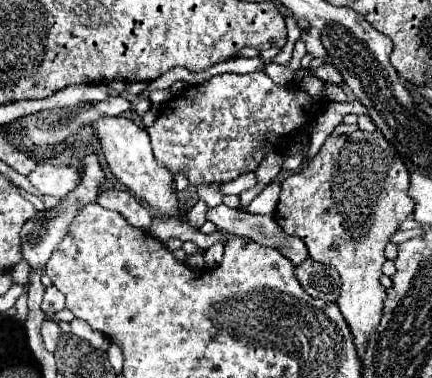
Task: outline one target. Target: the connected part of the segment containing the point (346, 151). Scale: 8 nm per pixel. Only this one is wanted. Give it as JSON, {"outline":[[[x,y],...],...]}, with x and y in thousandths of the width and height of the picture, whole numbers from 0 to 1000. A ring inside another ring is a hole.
{"outline":[[[826,344],[826,349],[808,354],[808,360],[785,360],[785,365],[780,365],[780,360],[762,360],[757,376],[752,376],[752,386],[734,402],[734,413],[715,429],[715,439],[711,439],[701,455],[688,455],[688,460],[669,466],[669,471],[650,487],[650,519],[646,519],[646,534],[641,534],[641,550],[637,550],[637,582],[646,587],[646,598],[650,598],[664,619],[692,624],[692,630],[711,646],[715,677],[720,677],[725,688],[748,693],[748,698],[757,698],[757,704],[771,704],[771,709],[785,720],[785,730],[789,730],[789,741],[794,741],[794,757],[789,757],[789,783],[785,783],[780,804],[785,804],[785,815],[789,815],[789,825],[794,825],[794,836],[799,836],[799,847],[803,847],[803,857],[808,857],[808,868],[813,868],[813,878],[817,878],[817,894],[822,894],[822,910],[826,910],[826,931],[840,931],[840,899],[850,899],[850,889],[859,884],[859,868],[868,868],[868,857],[877,857],[877,836],[882,836],[882,815],[887,815],[887,772],[891,772],[891,762],[877,751],[882,704],[887,704],[887,693],[891,693],[887,661],[891,661],[891,651],[896,651],[905,619],[919,614],[924,593],[928,593],[947,566],[956,566],[956,550],[961,550],[961,534],[947,524],[947,455],[942,455],[942,444],[938,444],[928,413],[924,413],[924,402],[914,397],[914,386],[900,381],[900,376],[877,354],[877,344],[863,349],[863,354]]]}

